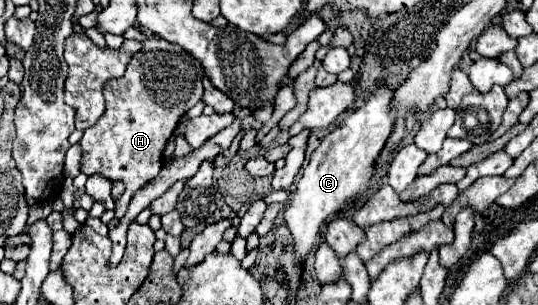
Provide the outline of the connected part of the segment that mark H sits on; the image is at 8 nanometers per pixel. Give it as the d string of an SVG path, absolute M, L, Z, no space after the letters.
M146 39L142 43L142 49L132 57L132 61L126 67L126 73L118 79L110 79L102 93L106 101L106 111L98 119L98 123L84 131L80 139L82 147L82 161L80 161L80 173L84 175L102 175L108 181L122 181L126 185L124 193L116 201L114 217L120 219L126 213L126 207L138 187L146 183L146 179L152 179L162 169L162 151L170 135L174 133L180 117L194 107L202 99L202 65L196 57L192 57L188 51L184 51L180 45L168 43L164 39Z

